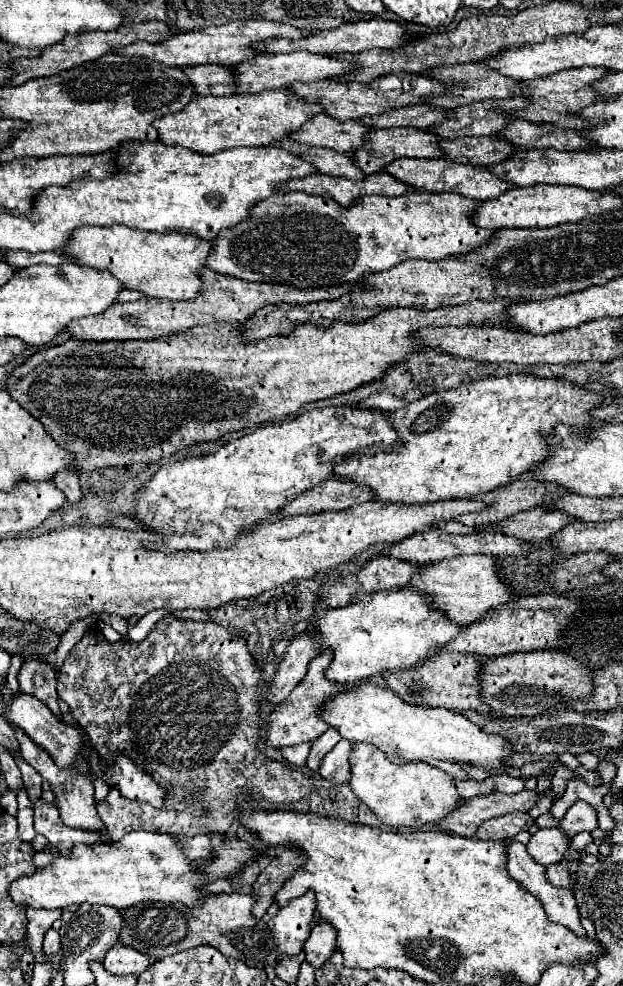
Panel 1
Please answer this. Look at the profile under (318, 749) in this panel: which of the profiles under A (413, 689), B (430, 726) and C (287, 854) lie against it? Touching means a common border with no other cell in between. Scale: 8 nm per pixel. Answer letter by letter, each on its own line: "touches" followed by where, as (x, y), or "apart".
A: apart
B: touches (336, 730)
C: apart

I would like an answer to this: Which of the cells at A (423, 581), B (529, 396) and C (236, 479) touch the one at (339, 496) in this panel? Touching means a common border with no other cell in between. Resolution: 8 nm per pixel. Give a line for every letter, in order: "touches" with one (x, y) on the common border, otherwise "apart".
A: apart
B: touches (356, 483)
C: touches (303, 491)

